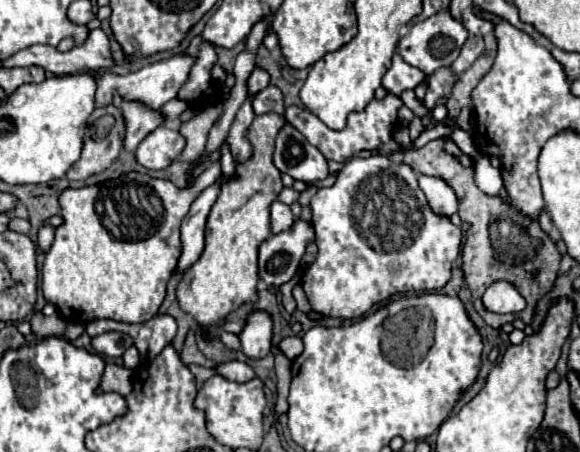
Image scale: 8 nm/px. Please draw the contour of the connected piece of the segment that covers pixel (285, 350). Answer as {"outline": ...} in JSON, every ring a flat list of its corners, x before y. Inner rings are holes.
{"outline":[[285,337,285,339,281,339,281,343,277,347,287,359,295,359,303,351,303,343,299,337]]}

